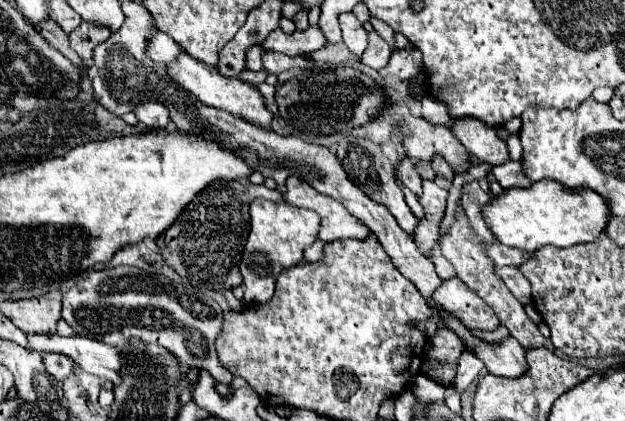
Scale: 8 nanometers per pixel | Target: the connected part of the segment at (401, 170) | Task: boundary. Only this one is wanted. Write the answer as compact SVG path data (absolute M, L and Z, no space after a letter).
M405 157L403 161L397 161L395 163L395 177L401 185L409 187L417 197L421 197L421 179L419 179L419 173L415 171L413 163Z

